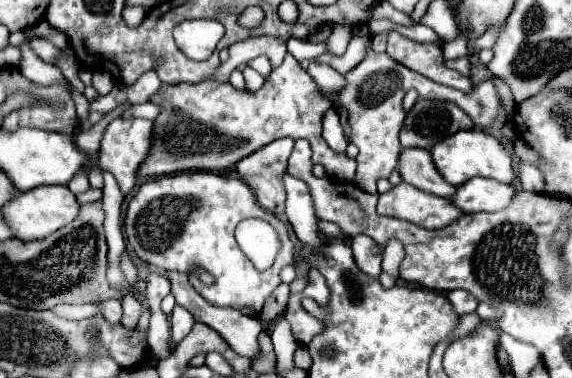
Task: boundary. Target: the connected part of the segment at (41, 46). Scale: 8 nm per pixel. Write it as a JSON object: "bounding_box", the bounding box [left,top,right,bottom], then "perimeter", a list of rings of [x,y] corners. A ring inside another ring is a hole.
{"bounding_box":[28,38,58,64],"perimeter":[[[34,38],[28,42],[28,46],[46,62],[54,64],[54,58],[58,56],[58,48],[54,44],[50,44],[50,40],[42,40],[42,38]]]}

